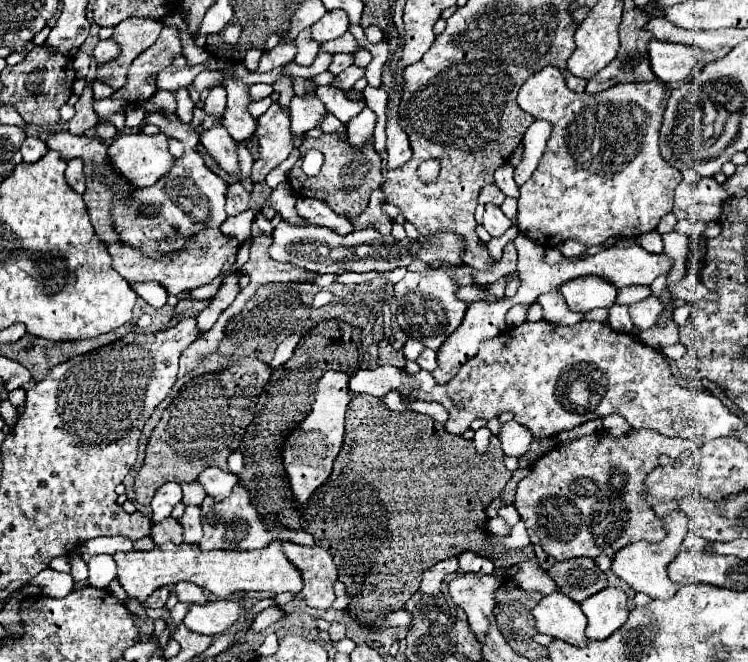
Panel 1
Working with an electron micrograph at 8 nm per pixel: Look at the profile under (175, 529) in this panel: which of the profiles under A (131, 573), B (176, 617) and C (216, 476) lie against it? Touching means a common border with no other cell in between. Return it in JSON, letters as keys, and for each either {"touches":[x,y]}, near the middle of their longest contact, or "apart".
{"A":{"touches":[170,541]},"B":"apart","C":"apart"}

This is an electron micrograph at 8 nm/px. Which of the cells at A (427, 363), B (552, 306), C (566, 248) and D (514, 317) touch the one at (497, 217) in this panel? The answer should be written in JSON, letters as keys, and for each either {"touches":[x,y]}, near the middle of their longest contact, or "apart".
{"A":"apart","B":"apart","C":"apart","D":"apart"}

